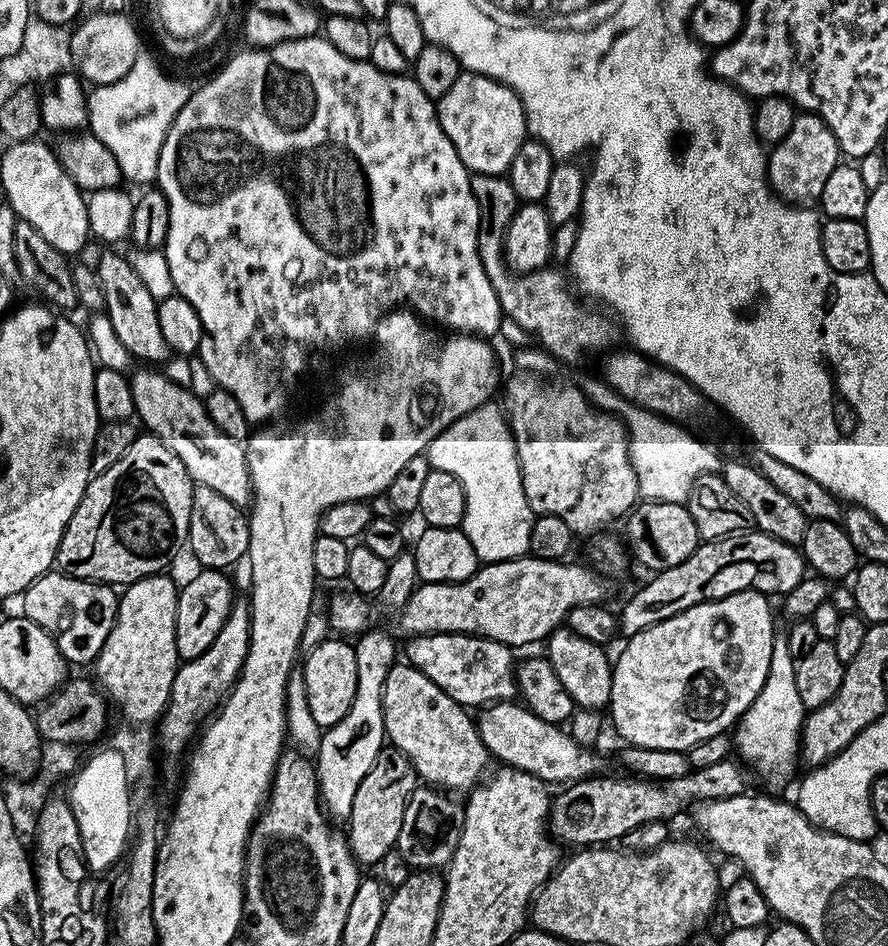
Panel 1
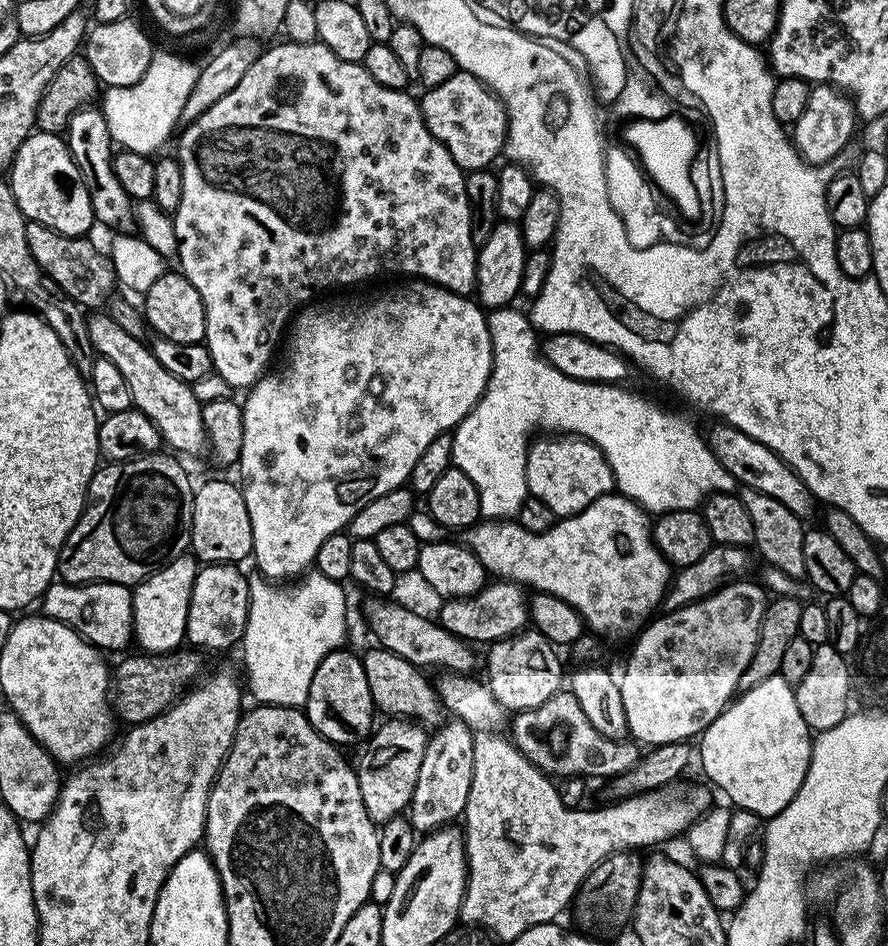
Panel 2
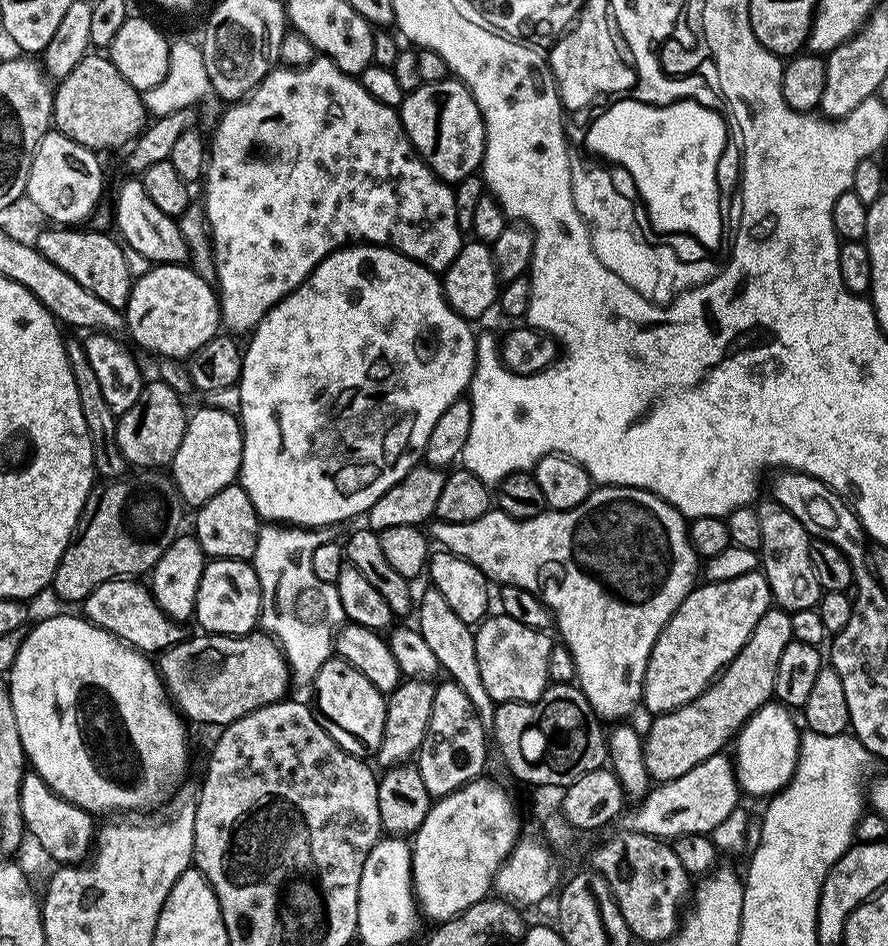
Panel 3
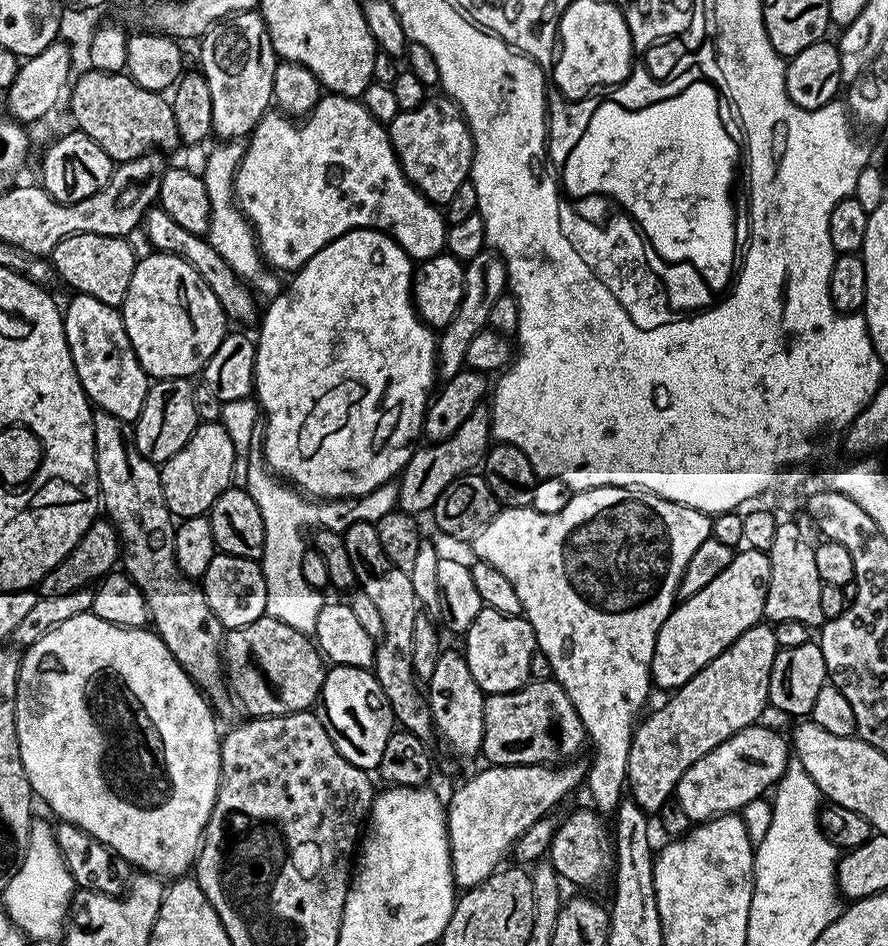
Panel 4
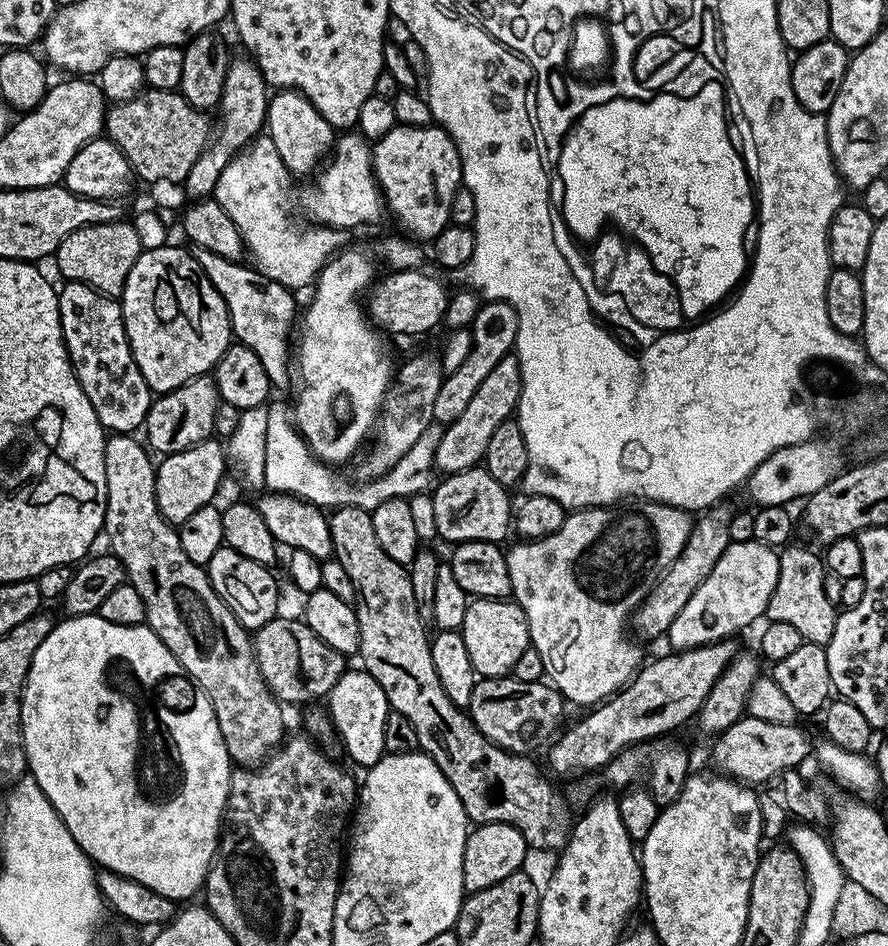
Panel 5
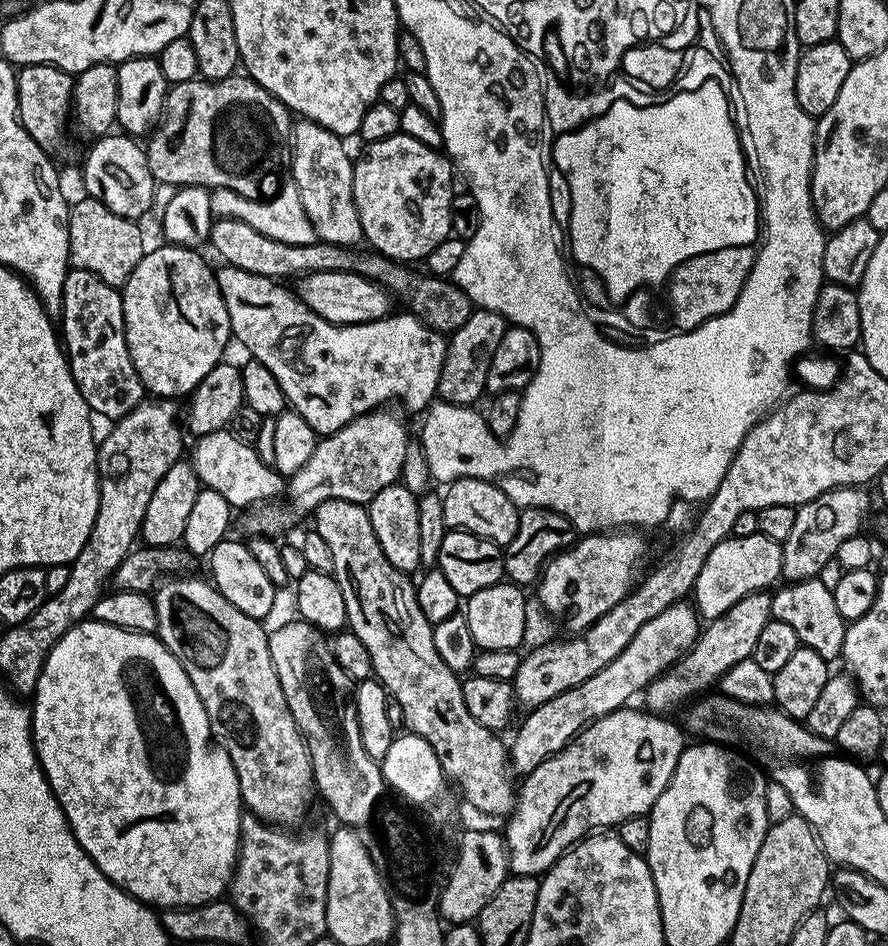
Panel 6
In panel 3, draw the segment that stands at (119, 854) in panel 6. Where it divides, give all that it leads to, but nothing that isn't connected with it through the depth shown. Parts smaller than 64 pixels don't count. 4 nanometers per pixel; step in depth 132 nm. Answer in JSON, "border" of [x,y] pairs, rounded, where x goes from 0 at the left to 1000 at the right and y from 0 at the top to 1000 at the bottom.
{"border":[[[93,650],[59,651],[46,660],[38,660],[30,665],[27,678],[23,680],[23,686],[16,696],[14,709],[7,715],[9,733],[14,736],[16,746],[16,759],[20,763],[20,776],[35,815],[42,816],[52,827],[52,831],[56,831],[56,835],[61,835],[71,846],[78,846],[93,858],[167,860],[176,856],[170,854],[178,853],[202,831],[203,823],[212,816],[212,774],[207,771],[209,762],[198,752],[198,745],[190,740],[189,730],[185,728],[185,720],[180,717],[177,703],[172,699],[170,702],[167,699],[170,697],[163,690],[139,681],[128,670],[115,666],[108,660],[102,660]]]}

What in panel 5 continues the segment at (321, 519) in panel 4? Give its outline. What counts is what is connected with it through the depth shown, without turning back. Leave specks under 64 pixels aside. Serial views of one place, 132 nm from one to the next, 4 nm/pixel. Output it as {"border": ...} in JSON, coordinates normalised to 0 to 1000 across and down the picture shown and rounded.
{"border":[[[307,422],[301,428],[300,456],[300,495],[298,517],[302,520],[320,520],[324,524],[334,524],[338,529],[347,529],[357,537],[377,539],[390,535],[403,535],[408,539],[419,542],[422,537],[430,535],[439,526],[458,526],[474,523],[473,512],[481,510],[489,503],[490,475],[485,471],[481,460],[471,463],[462,476],[453,482],[435,501],[430,501],[425,507],[412,507],[399,513],[378,505],[375,496],[359,486],[349,476],[349,471],[342,466],[331,447],[331,436],[318,424]]]}

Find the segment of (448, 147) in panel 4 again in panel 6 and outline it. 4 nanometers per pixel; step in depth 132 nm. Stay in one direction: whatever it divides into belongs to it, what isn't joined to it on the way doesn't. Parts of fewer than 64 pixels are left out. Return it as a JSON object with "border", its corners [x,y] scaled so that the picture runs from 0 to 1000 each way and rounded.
{"border":[[[447,142],[439,146],[418,149],[414,156],[404,166],[400,166],[399,180],[399,218],[403,218],[403,230],[408,235],[410,254],[418,265],[437,271],[443,277],[481,276],[484,264],[493,256],[509,248],[507,218],[511,206],[509,181],[511,174],[499,160],[475,154],[471,146]]]}

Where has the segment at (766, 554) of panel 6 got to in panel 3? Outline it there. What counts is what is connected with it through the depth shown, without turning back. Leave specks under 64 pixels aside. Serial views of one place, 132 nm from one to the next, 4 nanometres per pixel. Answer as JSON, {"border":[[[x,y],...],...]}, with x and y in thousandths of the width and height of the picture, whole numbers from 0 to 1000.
{"border":[[[856,603],[836,607],[836,611],[822,611],[822,615],[793,615],[780,622],[736,679],[736,687],[727,704],[723,748],[734,753],[733,755],[742,755],[764,751],[764,746],[773,746],[773,742],[786,738],[786,734],[800,726],[803,719],[814,710],[815,705],[828,696],[831,687],[840,683],[849,662],[854,662],[858,649],[863,649],[869,637],[869,625],[859,604]]]}

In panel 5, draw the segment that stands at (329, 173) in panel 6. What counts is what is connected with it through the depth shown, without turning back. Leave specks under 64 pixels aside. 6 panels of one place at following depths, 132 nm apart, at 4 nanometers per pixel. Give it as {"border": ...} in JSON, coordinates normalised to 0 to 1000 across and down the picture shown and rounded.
{"border":[[[315,95],[303,105],[300,143],[309,150],[311,165],[324,177],[330,187],[350,187],[376,155],[376,136],[339,97]]]}

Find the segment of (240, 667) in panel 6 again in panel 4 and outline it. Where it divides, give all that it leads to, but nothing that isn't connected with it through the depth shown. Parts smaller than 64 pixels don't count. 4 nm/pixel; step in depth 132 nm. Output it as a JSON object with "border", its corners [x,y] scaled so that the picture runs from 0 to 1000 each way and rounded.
{"border":[[[108,433],[104,437],[104,449],[106,450],[106,476],[108,477],[108,500],[113,511],[113,527],[120,549],[125,550],[126,555],[131,557],[131,566],[135,568],[139,604],[143,605],[144,610],[153,616],[155,624],[160,624],[167,637],[169,658],[176,671],[182,674],[182,679],[187,679],[191,691],[196,691],[205,708],[209,708],[212,716],[236,741],[238,747],[249,758],[257,757],[261,753],[261,744],[264,748],[264,740],[255,726],[255,711],[250,705],[249,682],[252,679],[255,665],[245,658],[241,645],[236,645],[230,631],[229,621],[208,609],[200,598],[196,581],[198,554],[194,540],[187,535],[187,526],[182,526],[180,496],[155,476],[153,453],[145,445],[128,442],[128,438]]]}

